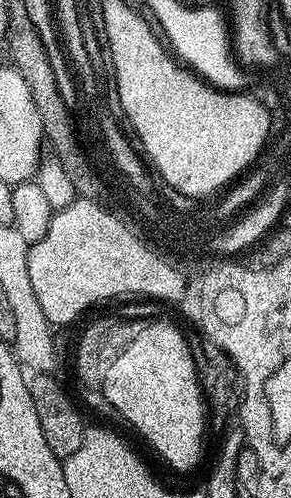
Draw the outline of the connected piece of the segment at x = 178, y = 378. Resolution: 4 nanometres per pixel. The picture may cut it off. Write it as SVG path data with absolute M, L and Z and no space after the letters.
M154 322L135 333L119 350L116 361L104 376L100 394L110 401L110 406L171 466L174 470L194 470L202 458L202 441L208 431L208 407L198 383L196 364L192 364L192 352L187 335L182 335L166 322Z

